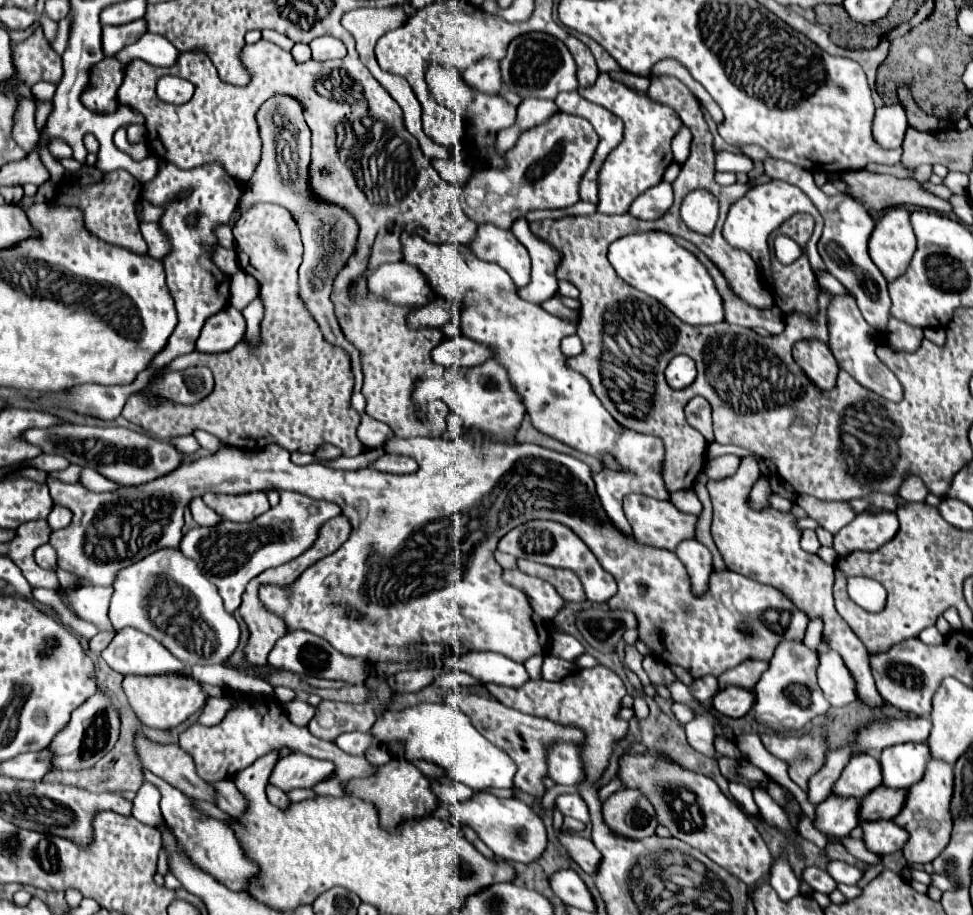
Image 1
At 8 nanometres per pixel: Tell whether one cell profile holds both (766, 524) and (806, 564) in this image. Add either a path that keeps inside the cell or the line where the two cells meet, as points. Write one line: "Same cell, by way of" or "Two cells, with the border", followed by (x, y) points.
Same cell, by way of (785, 530), (791, 560)

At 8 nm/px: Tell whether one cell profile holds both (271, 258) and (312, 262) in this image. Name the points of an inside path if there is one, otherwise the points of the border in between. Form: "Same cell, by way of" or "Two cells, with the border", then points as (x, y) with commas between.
Two cells, with the border (283, 206), (291, 212), (296, 224), (298, 224), (300, 236), (302, 237), (304, 253), (299, 270), (300, 296), (302, 296), (307, 309), (314, 317)

